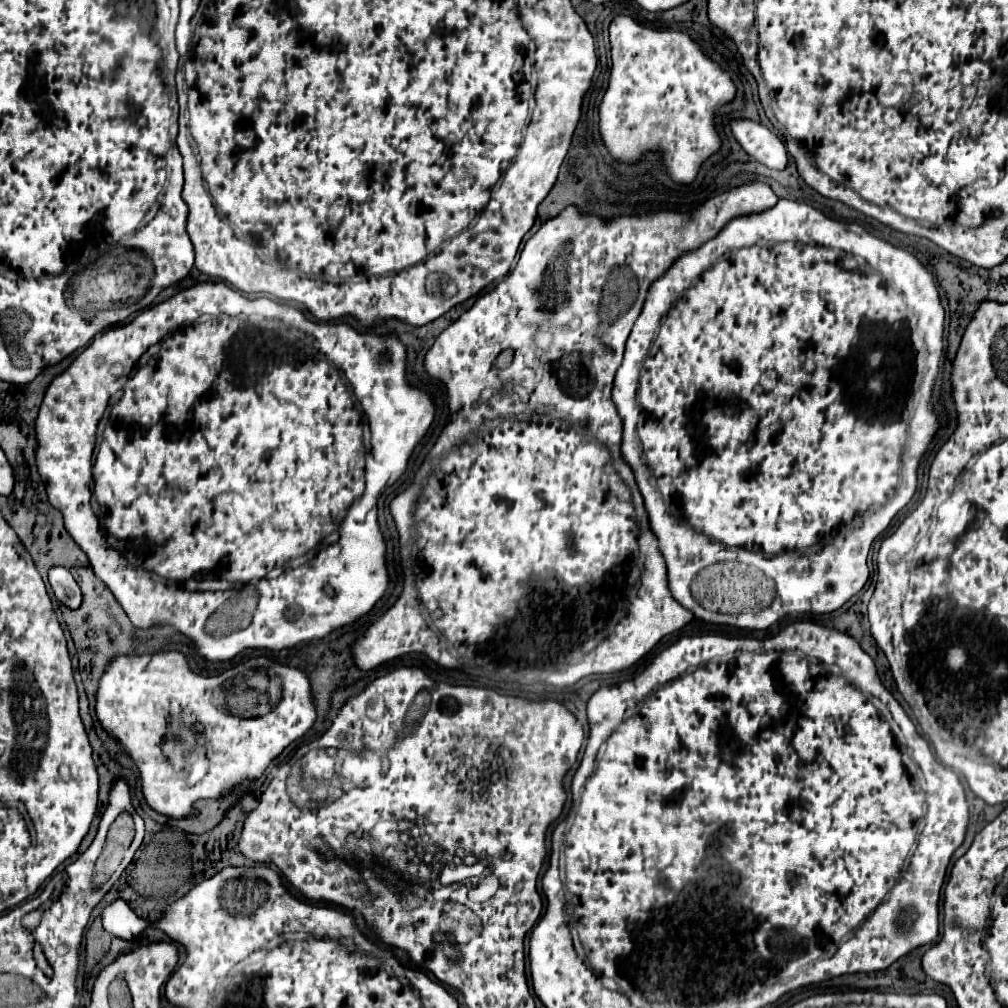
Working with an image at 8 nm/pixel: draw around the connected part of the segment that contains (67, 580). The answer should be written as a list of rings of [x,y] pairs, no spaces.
[[[53,566],[49,570],[49,582],[51,582],[51,588],[53,588],[57,600],[61,600],[69,608],[79,608],[81,590],[79,590],[75,578],[71,576],[71,572],[67,568]]]

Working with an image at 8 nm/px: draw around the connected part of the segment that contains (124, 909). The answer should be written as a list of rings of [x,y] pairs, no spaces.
[[[117,898],[109,906],[105,906],[101,916],[103,916],[103,928],[113,936],[131,940],[145,930],[145,920],[141,920],[123,898]]]

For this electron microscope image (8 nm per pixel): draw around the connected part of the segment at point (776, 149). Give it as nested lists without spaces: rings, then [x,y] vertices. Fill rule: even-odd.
[[[739,118],[739,120],[731,120],[731,132],[751,158],[775,170],[785,168],[787,150],[783,142],[767,126],[747,118]]]

